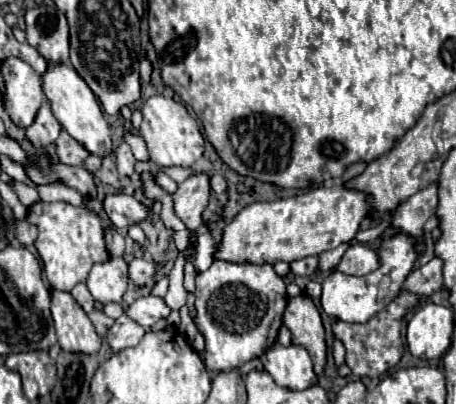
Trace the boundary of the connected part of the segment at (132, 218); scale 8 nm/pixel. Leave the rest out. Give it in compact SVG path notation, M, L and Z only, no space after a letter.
M115 193L105 197L105 211L115 227L131 227L149 219L149 211L159 213L161 205L153 203L149 209L143 203L139 203L135 197L129 197L125 193Z

